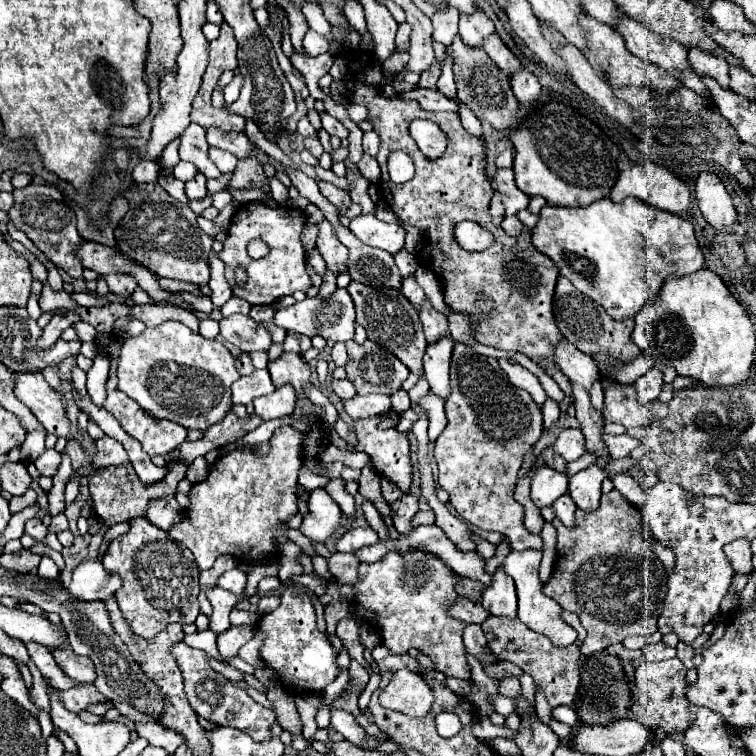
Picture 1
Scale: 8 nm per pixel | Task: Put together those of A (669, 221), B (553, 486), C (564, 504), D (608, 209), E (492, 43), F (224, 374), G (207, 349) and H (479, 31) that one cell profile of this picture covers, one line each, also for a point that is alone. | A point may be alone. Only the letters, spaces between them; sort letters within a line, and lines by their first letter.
A D
B
C
E
F G
H

